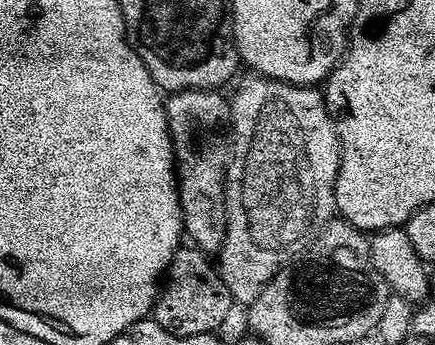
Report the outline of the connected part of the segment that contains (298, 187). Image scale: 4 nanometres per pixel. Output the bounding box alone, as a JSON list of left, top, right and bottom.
[217,75,339,303]

